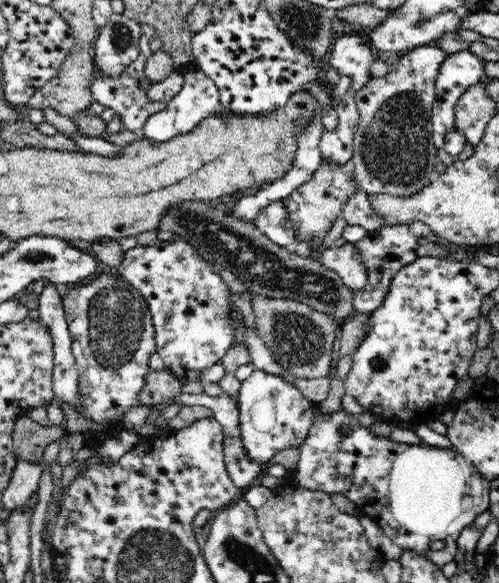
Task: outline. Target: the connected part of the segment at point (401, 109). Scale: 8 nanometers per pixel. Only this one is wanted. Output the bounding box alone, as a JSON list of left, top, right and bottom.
[342,45,447,232]

